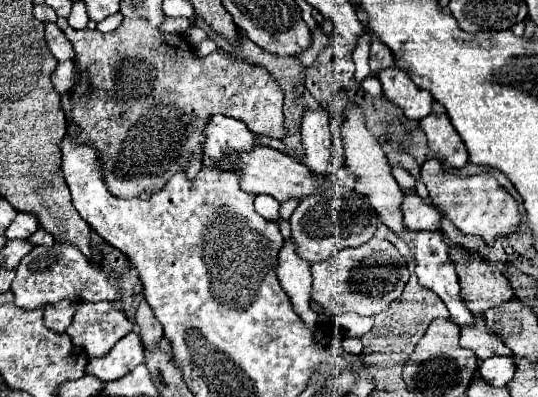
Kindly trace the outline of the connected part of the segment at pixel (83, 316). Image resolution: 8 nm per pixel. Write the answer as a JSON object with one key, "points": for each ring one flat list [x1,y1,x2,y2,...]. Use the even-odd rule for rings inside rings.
{"points":[[79,302,73,322,67,328,73,344,89,356,105,356,119,338,133,332,135,324,113,302]]}

